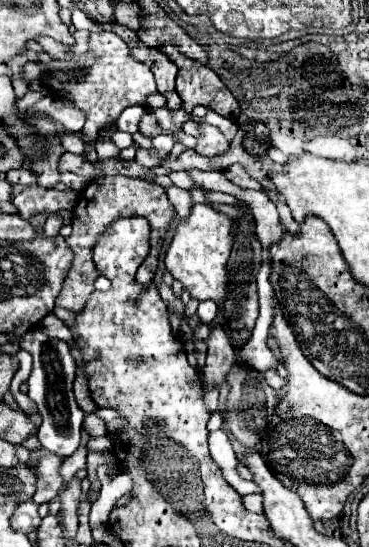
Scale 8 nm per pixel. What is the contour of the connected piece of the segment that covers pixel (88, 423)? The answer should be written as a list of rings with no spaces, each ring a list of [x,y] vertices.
[[[85,414],[83,430],[85,430],[89,436],[105,436],[105,434],[107,434],[105,422],[103,422],[101,418],[97,418],[95,414]]]

